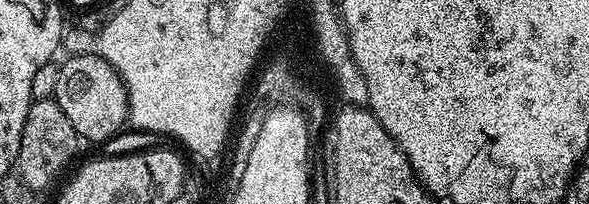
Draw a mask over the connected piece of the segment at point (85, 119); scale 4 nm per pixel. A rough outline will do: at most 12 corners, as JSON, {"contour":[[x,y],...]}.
{"contour":[[95,53],[61,62],[53,100],[79,138],[127,124],[126,84]]}

